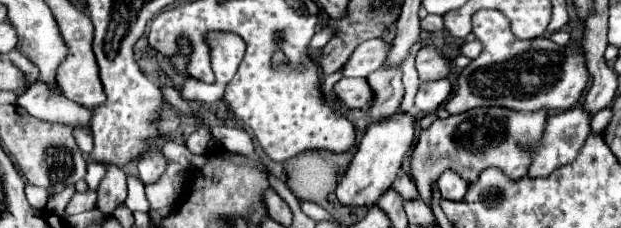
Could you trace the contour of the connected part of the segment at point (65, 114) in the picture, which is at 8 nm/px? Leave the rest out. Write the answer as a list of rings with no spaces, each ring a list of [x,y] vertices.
[[[38,81],[30,87],[30,91],[26,91],[26,95],[18,97],[18,105],[24,107],[36,119],[90,129],[90,109],[66,99],[60,91],[58,95],[50,95],[50,91],[46,91],[46,87],[42,87],[42,83]]]

